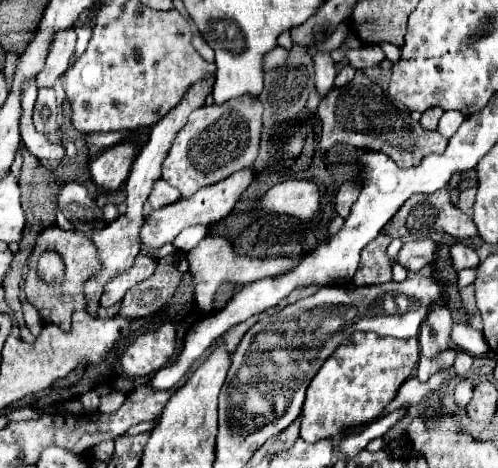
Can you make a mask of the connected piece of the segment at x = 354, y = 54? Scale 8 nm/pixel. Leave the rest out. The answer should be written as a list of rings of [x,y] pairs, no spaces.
[[[374,46],[374,50],[348,50],[346,58],[352,64],[352,68],[356,68],[356,70],[374,68],[382,60],[386,60],[386,56],[384,56],[384,52],[382,52],[380,46]]]

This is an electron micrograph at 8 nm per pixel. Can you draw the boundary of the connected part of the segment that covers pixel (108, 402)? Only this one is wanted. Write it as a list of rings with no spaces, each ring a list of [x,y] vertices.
[[[110,392],[110,394],[100,398],[100,408],[98,410],[104,412],[104,414],[112,414],[124,404],[124,400],[126,400],[124,392]]]

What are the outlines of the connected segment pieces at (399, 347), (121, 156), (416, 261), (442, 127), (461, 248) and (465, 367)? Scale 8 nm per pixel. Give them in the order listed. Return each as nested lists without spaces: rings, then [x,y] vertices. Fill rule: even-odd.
[[[352,334],[348,336],[324,362],[316,378],[312,378],[306,402],[302,408],[300,436],[306,442],[318,442],[334,438],[350,428],[374,422],[380,412],[394,400],[398,388],[414,374],[414,366],[420,358],[420,346],[416,338],[396,340],[380,338],[378,334]]]
[[[120,142],[100,152],[90,164],[92,180],[104,190],[118,190],[124,186],[130,166],[136,156],[134,142]]]
[[[422,238],[422,240],[412,240],[402,246],[398,254],[398,262],[406,266],[410,272],[418,272],[436,258],[436,242],[432,238]]]
[[[456,110],[444,112],[444,116],[440,118],[440,124],[438,124],[438,132],[444,138],[452,138],[462,122],[464,122],[464,114],[462,112],[456,112]]]
[[[454,244],[452,246],[452,264],[454,264],[454,270],[460,272],[464,268],[478,266],[480,260],[478,260],[478,254],[474,248],[470,248],[466,244]]]
[[[458,352],[458,358],[454,362],[454,370],[460,378],[468,378],[472,374],[472,356],[468,352]]]

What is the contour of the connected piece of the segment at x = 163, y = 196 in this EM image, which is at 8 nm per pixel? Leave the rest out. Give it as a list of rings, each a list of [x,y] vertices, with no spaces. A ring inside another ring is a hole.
[[[158,180],[158,182],[154,184],[154,190],[152,190],[152,194],[150,194],[150,204],[152,204],[152,208],[162,208],[162,206],[168,206],[168,204],[178,202],[178,200],[180,200],[180,192],[178,192],[174,186],[170,186],[170,184],[164,182],[164,180]]]

